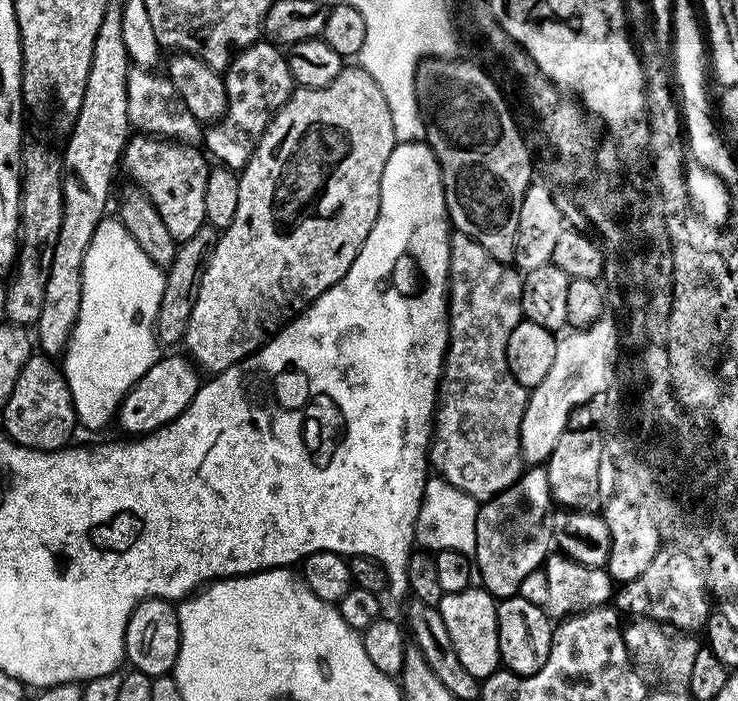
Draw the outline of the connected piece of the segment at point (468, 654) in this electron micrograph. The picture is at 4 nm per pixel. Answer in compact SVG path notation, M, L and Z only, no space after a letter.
M473 586L457 592L446 592L439 602L442 622L450 634L450 642L454 645L454 654L462 661L462 666L474 674L478 681L484 681L501 671L500 647L498 646L498 610L497 597L490 595L482 586Z

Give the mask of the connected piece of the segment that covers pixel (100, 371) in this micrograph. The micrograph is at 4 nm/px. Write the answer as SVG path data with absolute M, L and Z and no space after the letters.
M105 218L98 230L94 230L94 238L90 238L82 266L82 306L62 356L62 371L68 380L68 389L81 429L104 428L108 423L111 425L121 400L158 359L155 326L164 293L165 275L165 269L146 258L146 250L142 250L142 246L130 238L126 226L119 219Z

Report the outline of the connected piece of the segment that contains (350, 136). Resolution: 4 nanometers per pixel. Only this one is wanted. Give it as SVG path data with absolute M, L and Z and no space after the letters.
M345 66L330 82L330 86L321 88L297 87L291 98L285 102L272 116L266 126L250 162L239 173L238 211L234 214L234 222L220 232L220 240L216 243L214 254L202 274L202 282L198 286L198 298L194 302L194 311L190 314L190 322L186 326L186 334L182 341L187 355L201 369L209 368L215 374L234 366L239 360L245 360L253 352L257 352L267 340L271 340L285 324L299 316L308 305L316 301L330 286L337 284L350 270L354 258L358 258L358 250L370 238L370 230L374 230L374 222L380 209L380 191L382 190L382 170L386 170L386 158L396 148L394 122L390 118L390 106L386 106L386 98L382 98L382 90L378 90L378 82L370 78L370 74L359 66Z

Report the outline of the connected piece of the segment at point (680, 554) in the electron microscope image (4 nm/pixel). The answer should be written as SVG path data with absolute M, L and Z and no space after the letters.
M661 547L658 554L654 554L654 562L643 574L638 574L629 584L620 584L614 596L614 604L617 609L629 608L632 614L643 614L645 617L659 620L681 632L696 634L707 625L710 605L708 605L710 593L706 587L705 573L699 566L687 556L680 548Z

